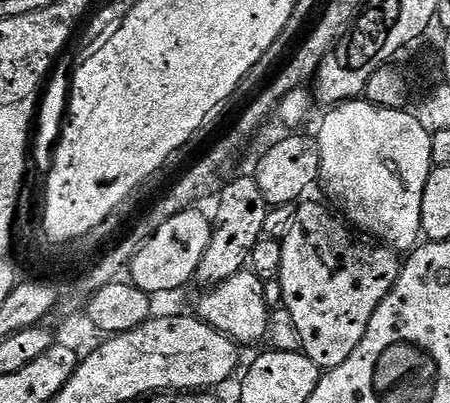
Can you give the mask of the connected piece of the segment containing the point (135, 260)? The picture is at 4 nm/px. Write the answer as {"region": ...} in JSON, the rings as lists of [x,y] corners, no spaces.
{"region":[[[192,208],[175,214],[132,256],[129,263],[129,281],[131,285],[141,288],[141,292],[158,296],[166,290],[179,290],[190,278],[194,279],[199,272],[201,256],[209,248],[212,219],[202,214],[202,209]]]}

